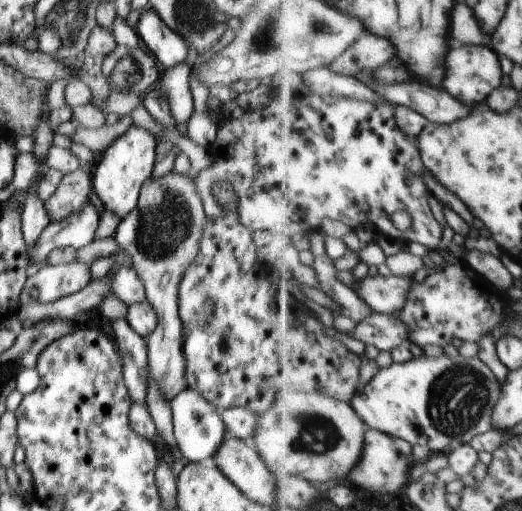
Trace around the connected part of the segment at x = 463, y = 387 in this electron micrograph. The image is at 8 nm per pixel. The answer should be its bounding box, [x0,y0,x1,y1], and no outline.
[351,354,501,455]

